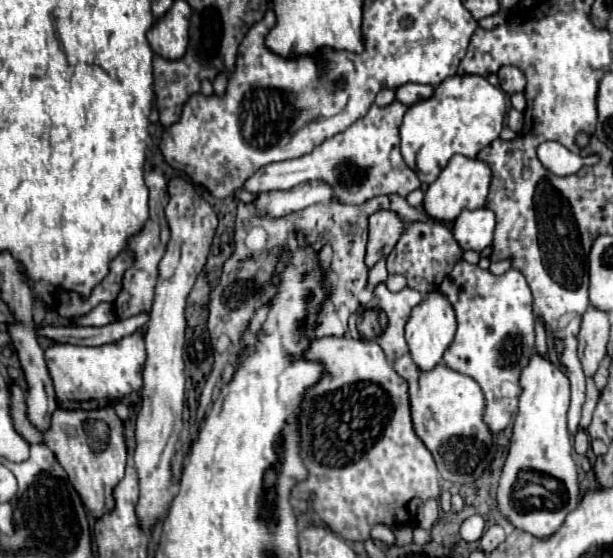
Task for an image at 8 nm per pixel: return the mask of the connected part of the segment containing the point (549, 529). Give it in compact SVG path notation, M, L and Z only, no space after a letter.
M535 353L521 373L519 409L513 421L509 455L497 487L497 503L505 521L539 539L551 537L579 503L577 465L571 457L573 443L567 429L567 409L567 377L551 361Z

